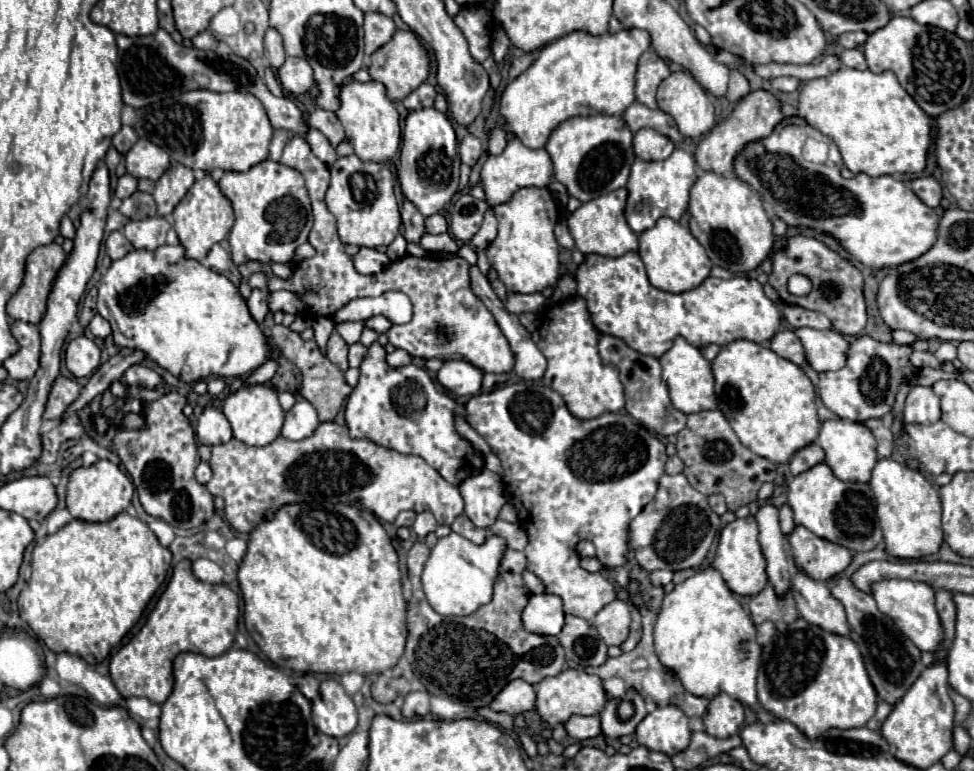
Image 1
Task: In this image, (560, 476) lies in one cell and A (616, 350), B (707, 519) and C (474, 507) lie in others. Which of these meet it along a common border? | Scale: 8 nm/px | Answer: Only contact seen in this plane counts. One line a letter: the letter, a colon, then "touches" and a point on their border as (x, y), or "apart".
A: touches (642, 425)
B: touches (650, 500)
C: touches (504, 489)

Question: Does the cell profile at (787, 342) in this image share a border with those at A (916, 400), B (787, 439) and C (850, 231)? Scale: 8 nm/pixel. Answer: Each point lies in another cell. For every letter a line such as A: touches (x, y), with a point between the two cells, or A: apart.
A: apart
B: touches (785, 358)
C: apart

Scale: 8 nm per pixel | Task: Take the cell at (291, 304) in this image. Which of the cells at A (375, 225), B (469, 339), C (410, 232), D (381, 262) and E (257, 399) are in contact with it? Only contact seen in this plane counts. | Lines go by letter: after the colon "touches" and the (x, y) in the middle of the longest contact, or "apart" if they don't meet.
A: apart
B: touches (291, 292)
C: apart
D: apart
E: apart

